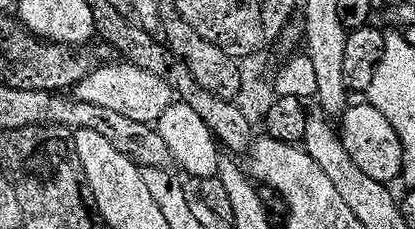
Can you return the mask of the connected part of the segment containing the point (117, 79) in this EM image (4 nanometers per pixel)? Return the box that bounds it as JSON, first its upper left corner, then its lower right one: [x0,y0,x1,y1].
[73,62,177,125]

